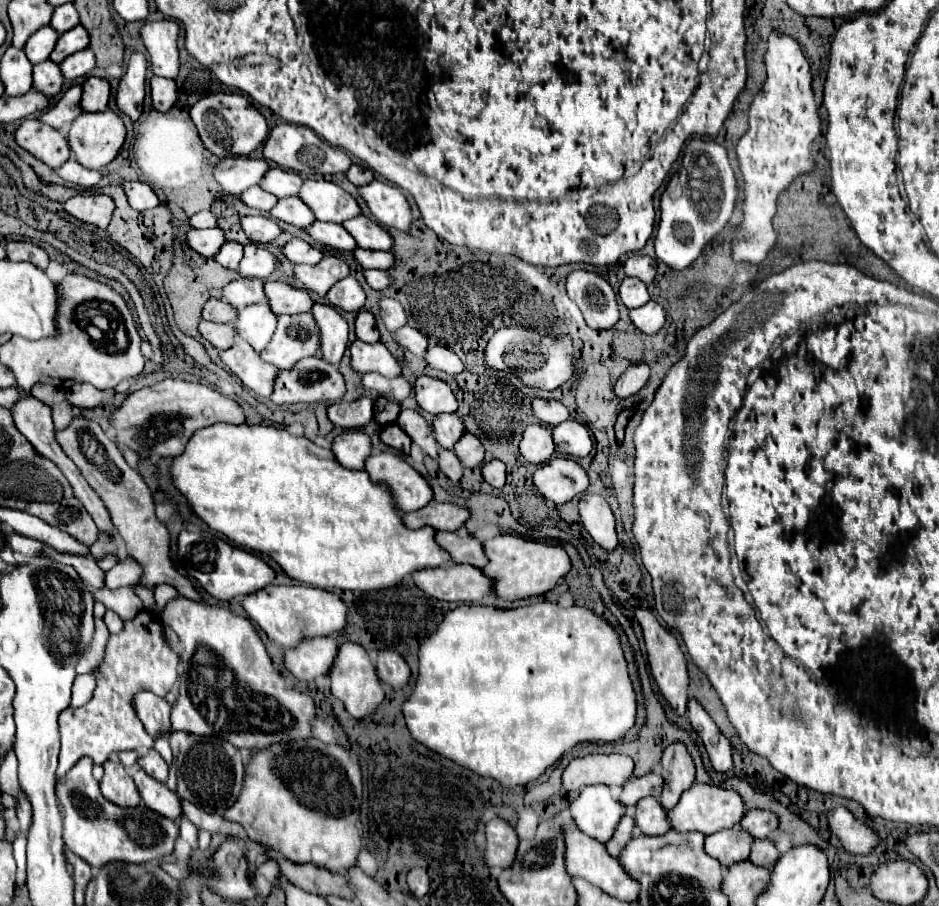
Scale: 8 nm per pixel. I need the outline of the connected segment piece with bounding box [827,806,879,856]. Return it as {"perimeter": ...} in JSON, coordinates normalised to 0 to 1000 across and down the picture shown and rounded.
{"perimeter":[[[898,890],[881,896],[881,912],[883,918],[891,923],[898,938],[906,945],[925,943],[936,932],[936,923]]]}

